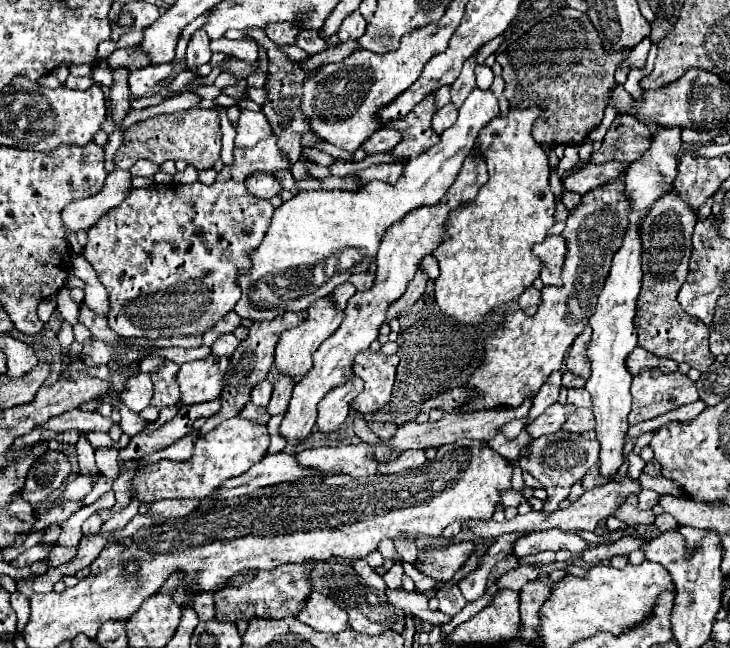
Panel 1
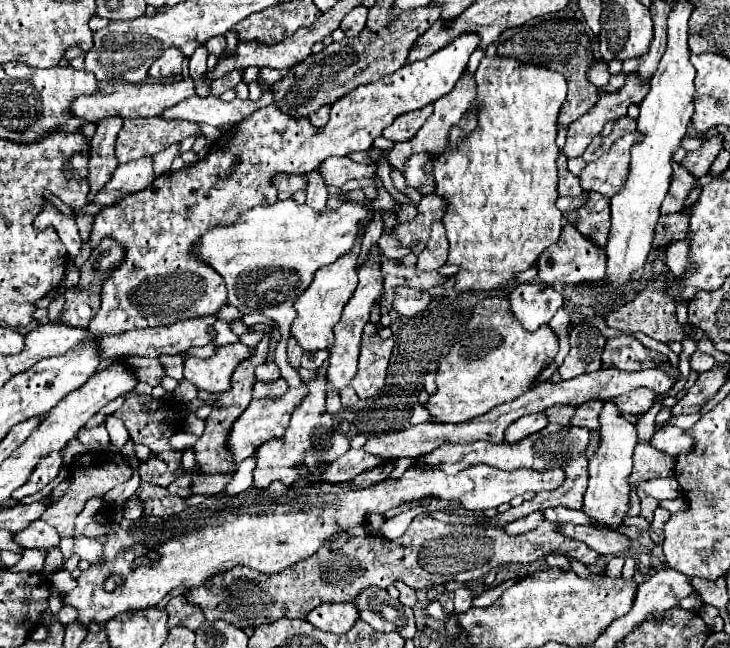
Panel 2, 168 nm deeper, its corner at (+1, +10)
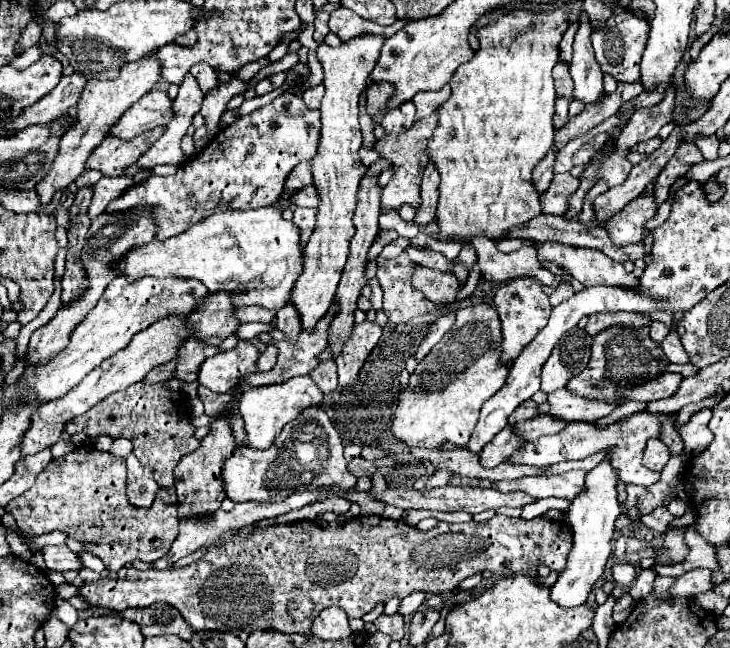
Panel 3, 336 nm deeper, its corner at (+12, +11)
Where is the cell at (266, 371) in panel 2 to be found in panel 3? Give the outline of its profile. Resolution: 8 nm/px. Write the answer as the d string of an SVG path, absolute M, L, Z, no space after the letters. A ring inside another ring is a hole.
M268 345L266 351L258 359L258 371L272 369L276 365L276 355L278 355L278 347L276 345Z

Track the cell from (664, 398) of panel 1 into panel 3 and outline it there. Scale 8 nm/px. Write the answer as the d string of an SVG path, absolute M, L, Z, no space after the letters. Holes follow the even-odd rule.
M560 389L556 393L548 395L548 403L550 403L550 411L548 415L552 415L556 421L596 421L600 417L610 415L610 411L614 409L612 403L608 401L584 401L582 397L576 397L572 393L568 393L566 389Z

